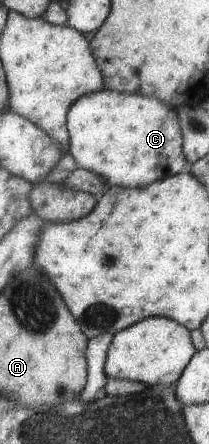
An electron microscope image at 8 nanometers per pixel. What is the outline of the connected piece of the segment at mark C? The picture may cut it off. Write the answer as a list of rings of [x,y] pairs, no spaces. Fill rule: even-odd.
[[[105,88],[85,93],[78,96],[67,109],[66,129],[68,153],[76,165],[98,174],[107,188],[113,185],[141,187],[141,184],[146,185],[158,178],[185,171],[182,132],[177,113],[155,98]]]

